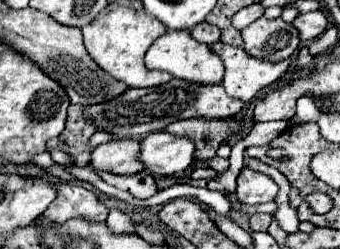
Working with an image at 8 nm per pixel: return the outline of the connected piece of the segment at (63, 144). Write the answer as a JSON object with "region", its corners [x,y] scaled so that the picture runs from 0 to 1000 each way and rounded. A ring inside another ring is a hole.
{"region":[[[203,422],[203,470],[197,470],[197,502],[185,534],[162,566],[144,566],[138,590],[191,606],[215,631],[226,671],[256,671],[262,622],[268,622],[256,566],[285,518],[244,478],[238,438],[244,438],[238,422]]]}

